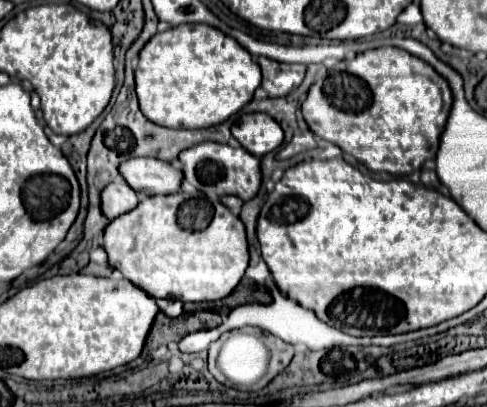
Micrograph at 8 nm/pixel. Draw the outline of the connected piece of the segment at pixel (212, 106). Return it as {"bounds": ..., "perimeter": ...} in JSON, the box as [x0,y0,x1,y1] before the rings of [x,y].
{"bounds":[134,24,262,128],"perimeter":[[[180,24],[152,36],[140,50],[134,76],[142,114],[166,128],[210,128],[222,124],[252,100],[262,80],[250,52],[234,38],[206,24]]]}

